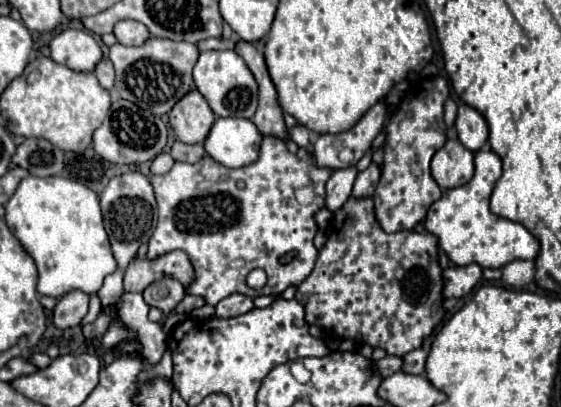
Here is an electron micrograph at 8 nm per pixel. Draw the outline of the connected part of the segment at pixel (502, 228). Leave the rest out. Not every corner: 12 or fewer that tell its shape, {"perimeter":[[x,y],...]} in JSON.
{"perimeter":[[492,149],[428,209],[426,231],[456,265],[536,259],[540,241],[490,211]]}

